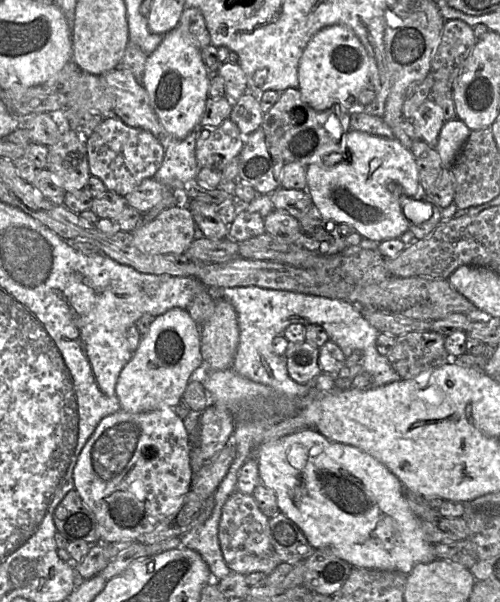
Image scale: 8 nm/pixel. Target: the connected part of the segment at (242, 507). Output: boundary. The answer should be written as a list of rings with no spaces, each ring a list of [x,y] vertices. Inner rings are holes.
[[[235,491],[222,507],[218,539],[223,558],[231,570],[244,575],[262,572],[266,575],[281,563],[269,538],[269,518],[264,515],[252,495]]]

